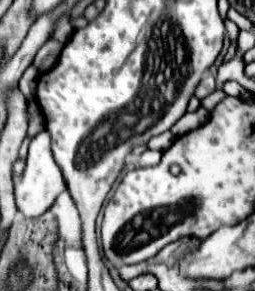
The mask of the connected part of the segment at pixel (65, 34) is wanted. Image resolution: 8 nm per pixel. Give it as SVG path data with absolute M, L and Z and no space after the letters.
M61 18L61 20L57 22L57 30L55 30L53 38L57 38L59 42L65 44L65 42L71 38L71 32L73 32L73 28L69 26L69 20L67 20L67 18Z

